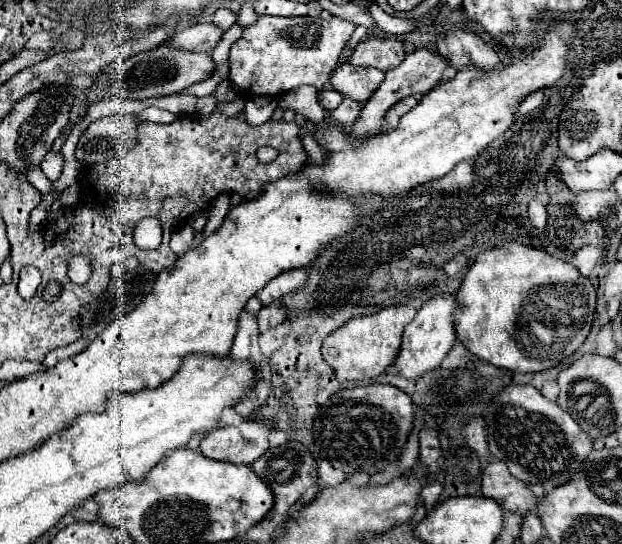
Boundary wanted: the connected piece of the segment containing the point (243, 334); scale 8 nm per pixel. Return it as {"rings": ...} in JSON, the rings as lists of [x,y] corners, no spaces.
{"rings":[[[244,310],[238,320],[238,332],[234,338],[230,358],[232,360],[252,360],[256,364],[264,364],[266,356],[258,348],[258,336],[260,336],[260,332],[258,332],[256,316],[252,316],[250,312]]]}

